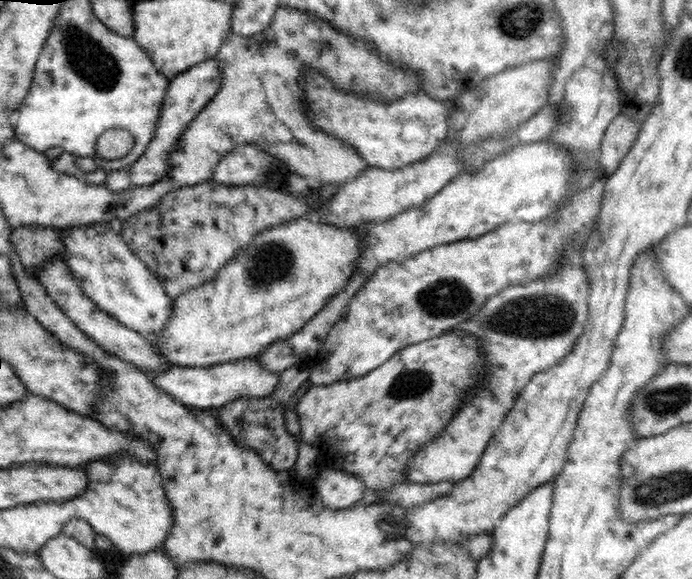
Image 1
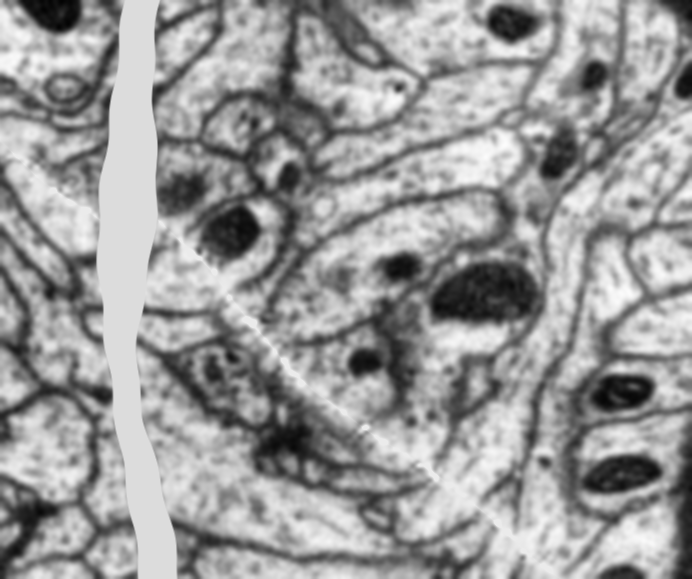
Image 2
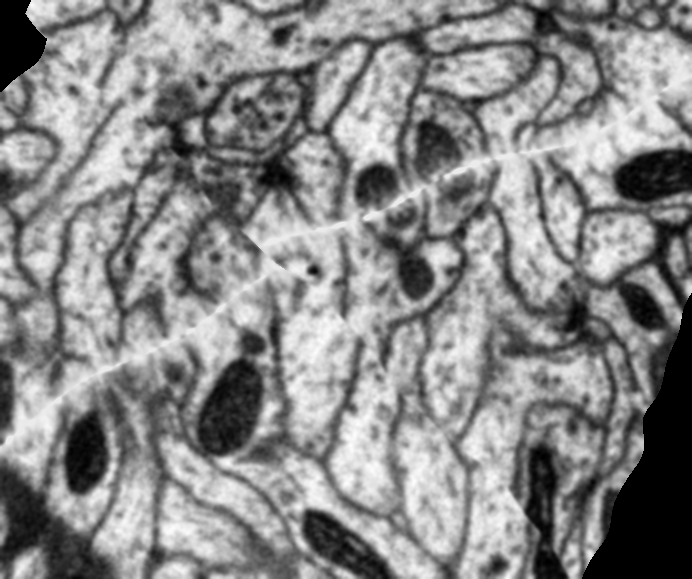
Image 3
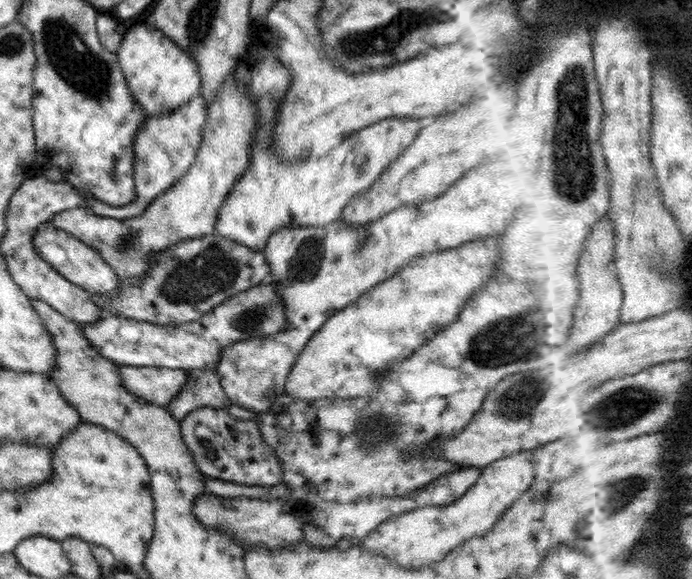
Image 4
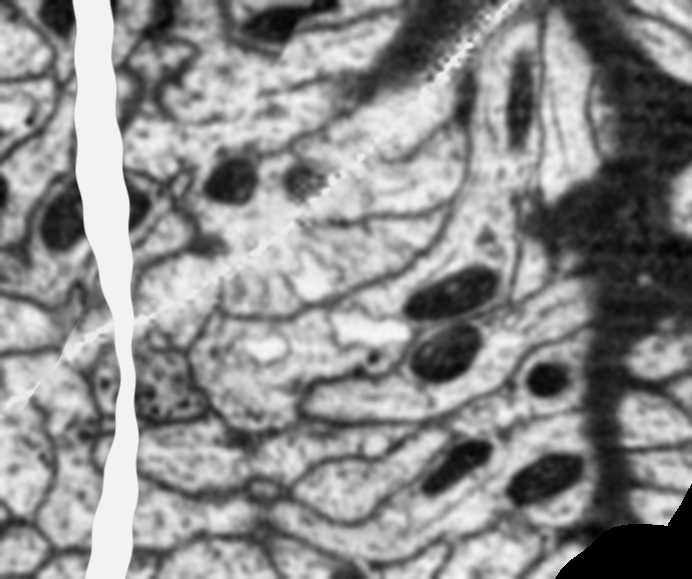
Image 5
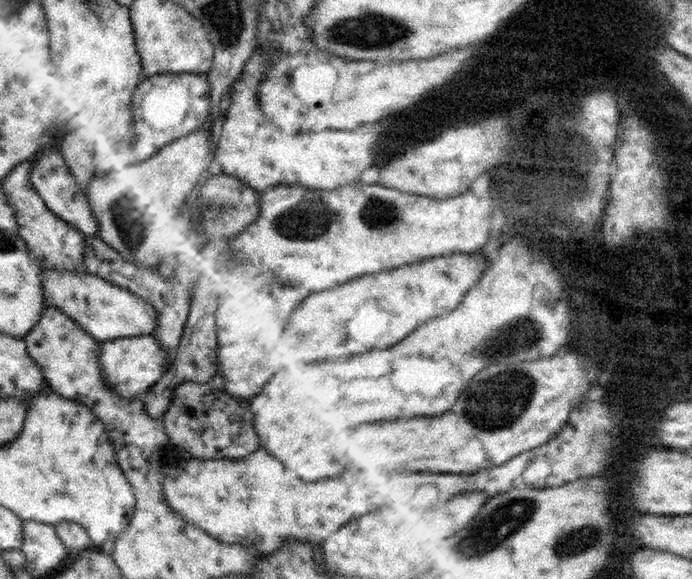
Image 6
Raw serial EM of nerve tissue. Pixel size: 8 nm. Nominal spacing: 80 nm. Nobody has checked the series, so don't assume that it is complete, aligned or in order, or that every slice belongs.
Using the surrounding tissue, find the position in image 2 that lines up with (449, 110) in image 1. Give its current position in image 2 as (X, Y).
(426, 84)

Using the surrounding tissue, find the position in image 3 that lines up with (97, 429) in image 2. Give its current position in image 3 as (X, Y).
(255, 15)

